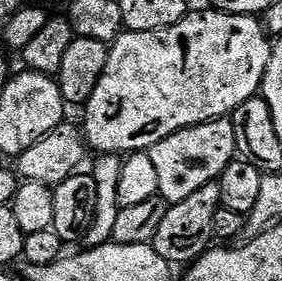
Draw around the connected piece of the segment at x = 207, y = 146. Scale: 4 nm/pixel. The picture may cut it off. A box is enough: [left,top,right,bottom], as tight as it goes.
[149,117,236,204]

